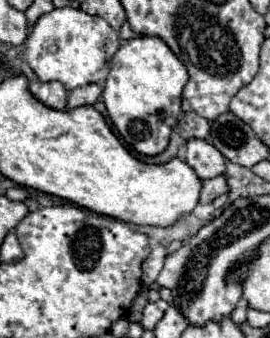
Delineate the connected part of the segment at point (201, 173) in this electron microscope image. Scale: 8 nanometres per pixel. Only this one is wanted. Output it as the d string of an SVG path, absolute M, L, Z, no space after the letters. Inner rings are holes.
M190 139L186 143L186 163L196 171L200 179L212 179L222 175L226 169L222 153L204 139Z

